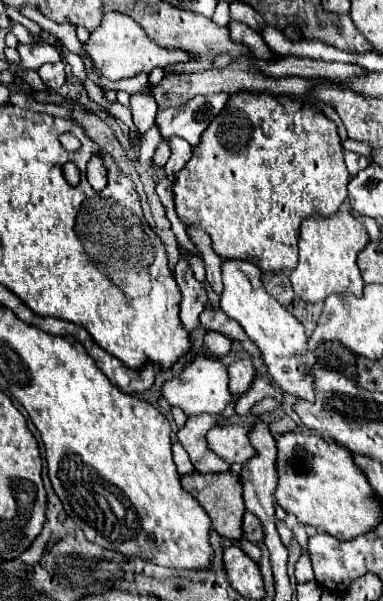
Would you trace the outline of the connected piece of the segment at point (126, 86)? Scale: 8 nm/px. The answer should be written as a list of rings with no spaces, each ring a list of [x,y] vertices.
[[[95,65],[94,72],[99,76],[101,88],[104,92],[110,90],[122,90],[127,92],[129,95],[133,95],[149,85],[147,73],[140,73],[132,78],[123,79],[118,82],[111,82],[101,76]]]

